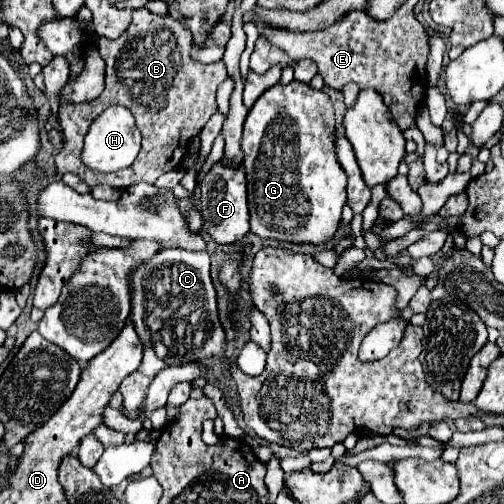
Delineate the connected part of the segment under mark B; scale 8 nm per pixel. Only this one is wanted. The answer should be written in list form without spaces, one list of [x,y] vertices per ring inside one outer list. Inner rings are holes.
[[[134,9],[130,29],[126,29],[116,41],[108,41],[98,35],[90,35],[90,41],[82,45],[96,47],[106,63],[106,89],[90,103],[62,105],[60,129],[64,133],[64,147],[56,155],[56,167],[60,173],[78,173],[94,187],[108,183],[116,189],[128,189],[136,183],[154,183],[162,173],[178,169],[186,155],[190,141],[216,113],[216,89],[228,77],[224,61],[202,64],[190,57],[190,33],[178,25],[170,15],[154,15],[146,9]],[[124,105],[136,119],[136,127],[142,133],[142,149],[136,161],[116,173],[98,173],[86,169],[80,159],[84,135],[92,121],[108,107]]]

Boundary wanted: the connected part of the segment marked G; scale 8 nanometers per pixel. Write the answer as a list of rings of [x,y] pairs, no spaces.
[[[292,81],[288,85],[274,85],[274,89],[268,89],[262,93],[262,97],[254,103],[254,107],[248,111],[246,123],[244,123],[244,135],[242,135],[242,151],[244,151],[244,173],[246,173],[246,187],[248,187],[248,207],[250,207],[250,231],[262,239],[276,239],[276,241],[288,241],[296,245],[322,245],[330,241],[340,225],[342,207],[346,205],[346,173],[342,173],[342,167],[336,159],[334,149],[334,109],[332,101],[324,91],[314,91],[310,85],[302,85],[300,81]]]

